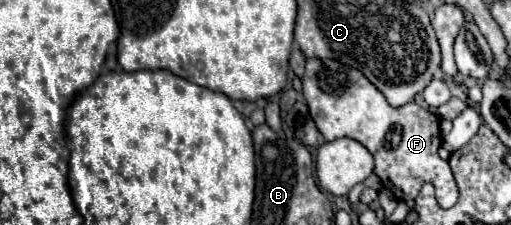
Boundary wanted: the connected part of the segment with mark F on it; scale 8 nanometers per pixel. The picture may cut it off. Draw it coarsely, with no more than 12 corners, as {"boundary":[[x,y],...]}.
{"boundary":[[307,58],[303,96],[323,138],[375,158],[397,200],[459,190],[437,114],[393,108],[361,70]]}

